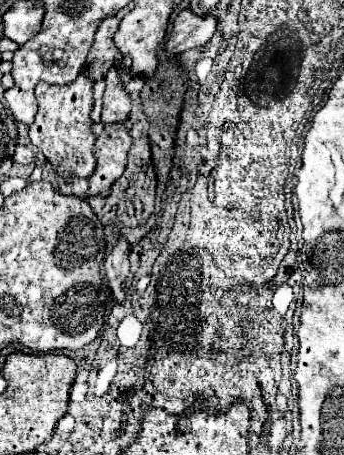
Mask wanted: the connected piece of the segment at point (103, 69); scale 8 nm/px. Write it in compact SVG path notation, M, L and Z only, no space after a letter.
M107 17L101 21L101 25L95 33L93 47L91 47L91 51L87 55L87 63L83 67L83 71L87 75L91 75L93 79L99 79L101 75L105 75L111 67L115 67L115 59L123 57L121 51L113 43L113 35L115 35L117 27L119 27L119 19Z

